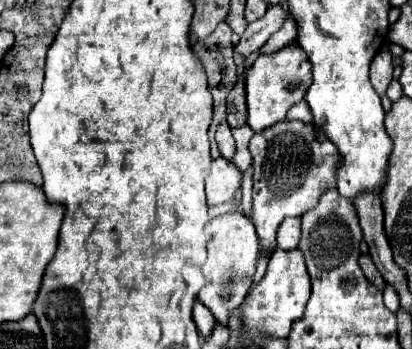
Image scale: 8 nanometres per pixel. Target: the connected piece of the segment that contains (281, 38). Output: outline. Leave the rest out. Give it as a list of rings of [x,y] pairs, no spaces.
[[[288,16],[288,20],[284,22],[284,26],[276,34],[270,36],[270,40],[260,48],[260,52],[276,52],[276,50],[288,46],[292,40],[296,40],[296,24]]]

